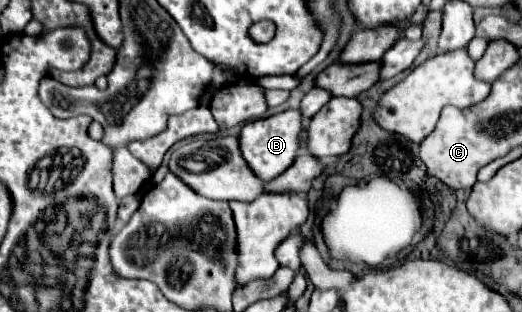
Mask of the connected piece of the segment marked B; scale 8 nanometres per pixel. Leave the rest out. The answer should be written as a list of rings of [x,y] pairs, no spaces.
[[[289,109],[265,119],[257,119],[251,123],[245,123],[245,127],[241,129],[239,135],[239,143],[241,143],[241,153],[245,157],[245,161],[249,163],[249,167],[257,173],[257,177],[261,177],[263,181],[271,181],[275,177],[279,177],[283,171],[287,171],[291,167],[291,163],[297,157],[297,151],[301,147],[301,135],[305,131],[303,119],[301,119],[301,111],[299,109]]]

